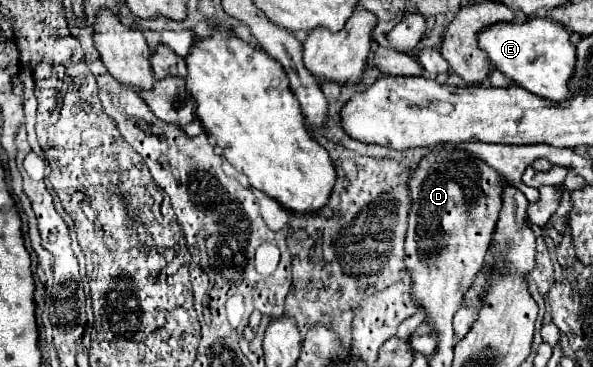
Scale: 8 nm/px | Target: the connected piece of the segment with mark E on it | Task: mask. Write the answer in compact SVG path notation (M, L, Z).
M532 17L526 23L512 25L492 25L492 29L480 33L480 47L484 47L492 65L522 89L550 101L566 101L572 97L568 81L576 67L576 43L564 25L550 17Z

